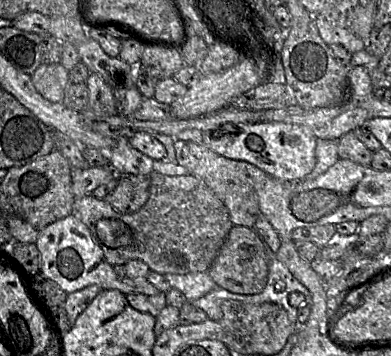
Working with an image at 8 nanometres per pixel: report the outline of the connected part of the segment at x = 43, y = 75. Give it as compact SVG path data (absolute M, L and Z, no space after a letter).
M60 63L41 64L31 74L31 82L42 97L54 103L62 103L64 90L71 83L68 70Z

